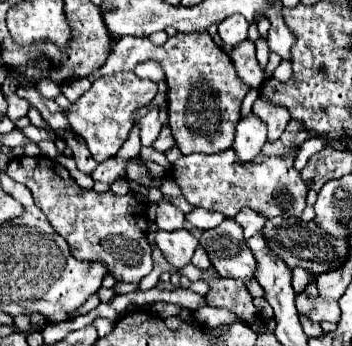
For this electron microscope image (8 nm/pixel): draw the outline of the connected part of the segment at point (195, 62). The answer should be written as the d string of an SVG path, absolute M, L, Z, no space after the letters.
M179 32L163 46L155 46L149 38L125 36L113 46L107 62L97 72L93 72L89 80L93 82L99 76L119 70L133 70L139 62L145 60L155 60L165 72L169 128L179 150L183 154L217 154L229 150L235 138L235 126L241 120L239 108L249 86L237 78L231 58L213 42L213 38L207 32Z

